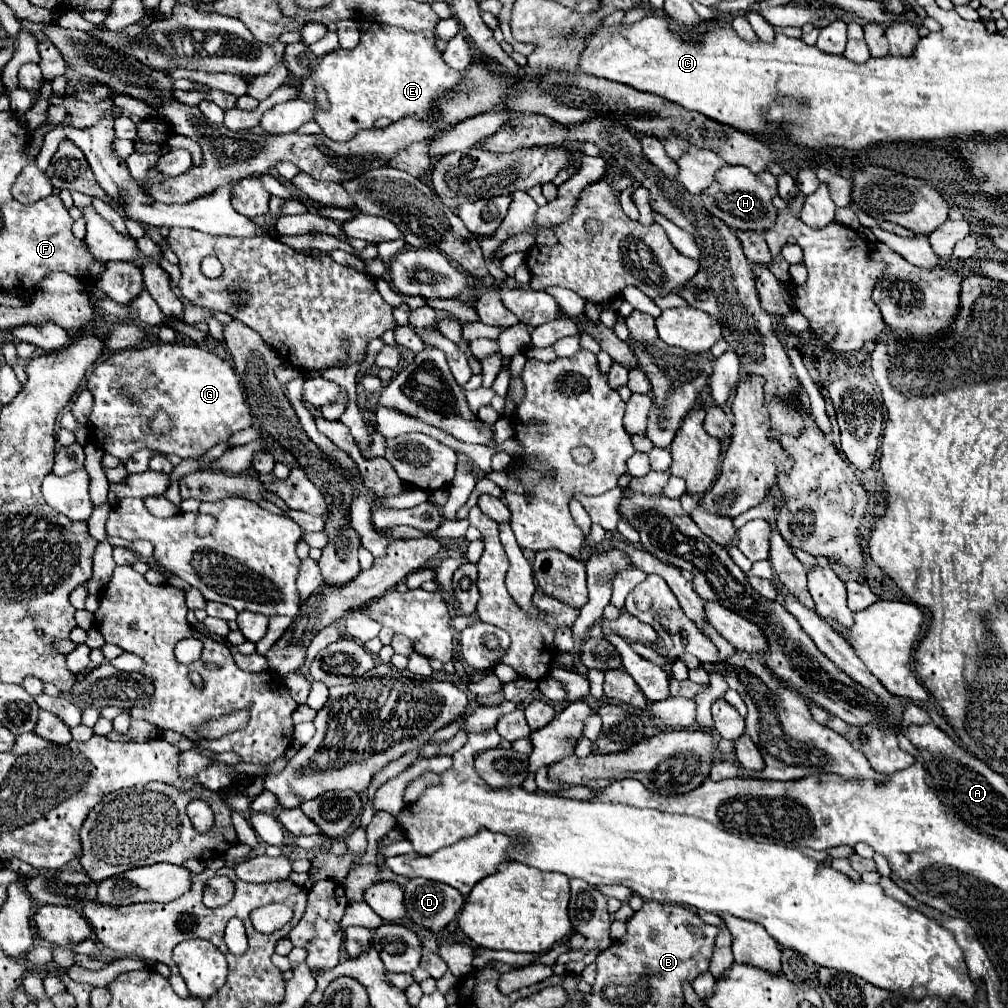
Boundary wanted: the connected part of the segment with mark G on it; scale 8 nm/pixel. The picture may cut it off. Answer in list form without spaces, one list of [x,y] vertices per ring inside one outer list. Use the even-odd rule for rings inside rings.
[[[156,344],[140,350],[114,352],[94,368],[86,388],[94,396],[88,418],[90,438],[102,452],[116,456],[120,462],[126,462],[142,448],[166,456],[176,454],[180,458],[194,458],[208,452],[212,446],[226,442],[234,432],[252,426],[250,406],[246,404],[234,368],[198,346]],[[122,366],[126,366],[130,374],[118,376]],[[159,409],[174,414],[174,432],[166,438],[146,436],[146,431],[152,431],[148,418]]]

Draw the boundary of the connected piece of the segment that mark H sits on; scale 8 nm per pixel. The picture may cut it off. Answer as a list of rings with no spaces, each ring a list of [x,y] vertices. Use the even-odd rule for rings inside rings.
[[[726,166],[716,174],[714,186],[706,188],[706,194],[702,194],[704,206],[710,210],[710,214],[718,216],[726,224],[740,228],[740,230],[752,230],[758,234],[764,234],[776,224],[776,208],[772,204],[772,198],[776,196],[776,178],[766,174],[750,174],[744,166]]]

